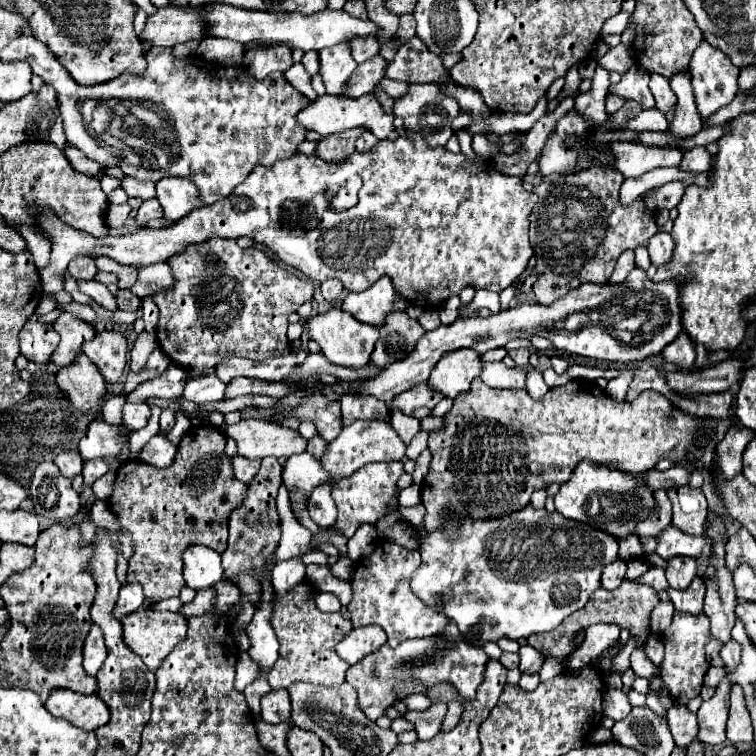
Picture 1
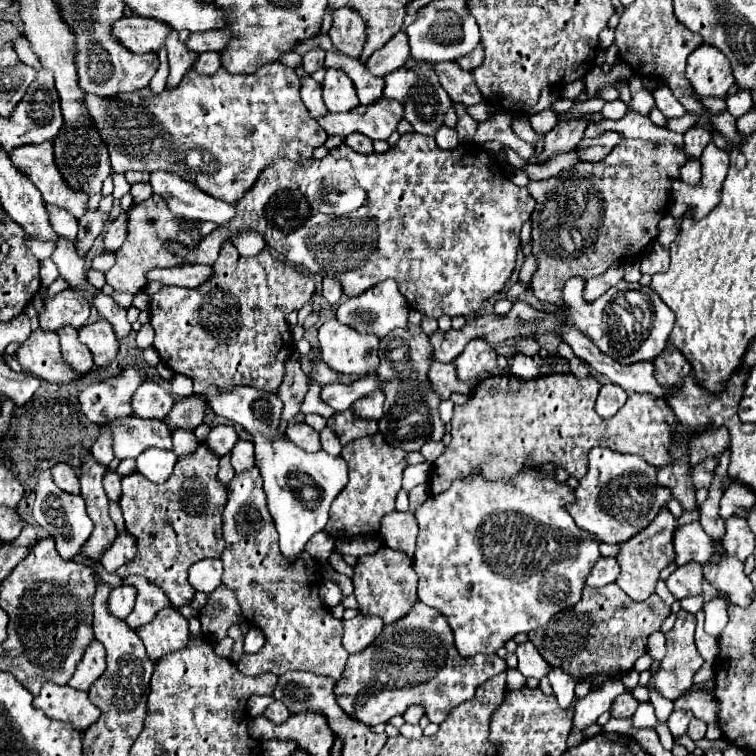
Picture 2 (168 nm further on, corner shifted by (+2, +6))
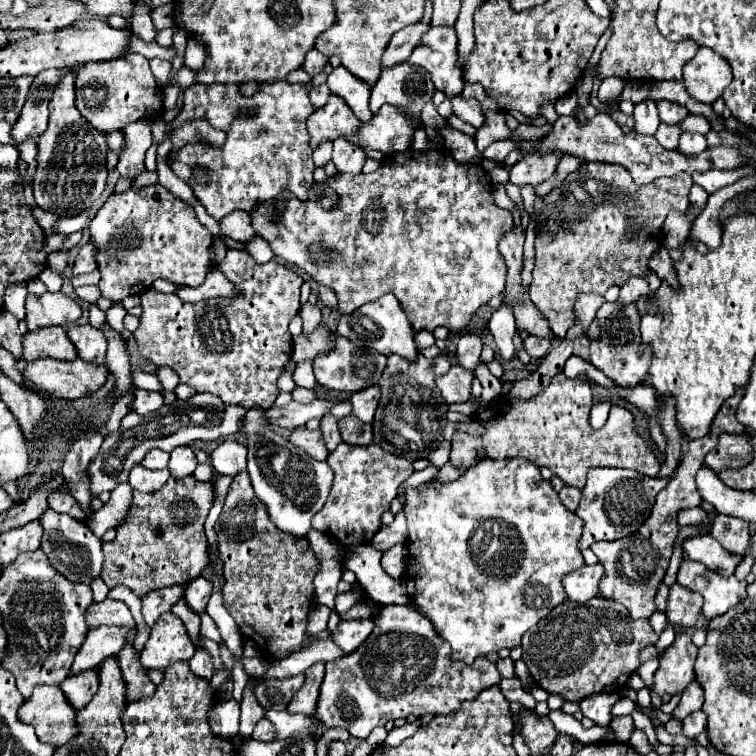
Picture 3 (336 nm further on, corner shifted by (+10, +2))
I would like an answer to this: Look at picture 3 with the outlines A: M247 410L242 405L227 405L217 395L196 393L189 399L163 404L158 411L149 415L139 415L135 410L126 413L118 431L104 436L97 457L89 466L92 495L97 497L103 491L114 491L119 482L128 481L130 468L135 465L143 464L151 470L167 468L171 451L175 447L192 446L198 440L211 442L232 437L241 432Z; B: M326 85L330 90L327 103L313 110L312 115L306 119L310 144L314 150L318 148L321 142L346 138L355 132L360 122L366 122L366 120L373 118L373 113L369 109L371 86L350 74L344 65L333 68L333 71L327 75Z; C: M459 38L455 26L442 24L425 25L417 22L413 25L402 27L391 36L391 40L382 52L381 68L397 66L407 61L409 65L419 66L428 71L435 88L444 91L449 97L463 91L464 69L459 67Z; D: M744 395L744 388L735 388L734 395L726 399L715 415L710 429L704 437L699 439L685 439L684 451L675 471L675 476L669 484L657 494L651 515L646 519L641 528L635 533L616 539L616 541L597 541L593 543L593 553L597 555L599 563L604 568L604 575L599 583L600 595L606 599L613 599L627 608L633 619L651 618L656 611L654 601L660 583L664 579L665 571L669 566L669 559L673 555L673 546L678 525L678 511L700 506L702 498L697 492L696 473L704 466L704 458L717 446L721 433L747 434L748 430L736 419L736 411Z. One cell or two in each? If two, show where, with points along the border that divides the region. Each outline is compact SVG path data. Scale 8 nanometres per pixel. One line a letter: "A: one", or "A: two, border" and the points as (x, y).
A: two, border (170, 453), (159, 448), (151, 448), (145, 453), (143, 463)
B: two, border (330, 94), (338, 94), (360, 121)
C: two, border (430, 25), (420, 36), (420, 40), (409, 53), (407, 60)
D: one

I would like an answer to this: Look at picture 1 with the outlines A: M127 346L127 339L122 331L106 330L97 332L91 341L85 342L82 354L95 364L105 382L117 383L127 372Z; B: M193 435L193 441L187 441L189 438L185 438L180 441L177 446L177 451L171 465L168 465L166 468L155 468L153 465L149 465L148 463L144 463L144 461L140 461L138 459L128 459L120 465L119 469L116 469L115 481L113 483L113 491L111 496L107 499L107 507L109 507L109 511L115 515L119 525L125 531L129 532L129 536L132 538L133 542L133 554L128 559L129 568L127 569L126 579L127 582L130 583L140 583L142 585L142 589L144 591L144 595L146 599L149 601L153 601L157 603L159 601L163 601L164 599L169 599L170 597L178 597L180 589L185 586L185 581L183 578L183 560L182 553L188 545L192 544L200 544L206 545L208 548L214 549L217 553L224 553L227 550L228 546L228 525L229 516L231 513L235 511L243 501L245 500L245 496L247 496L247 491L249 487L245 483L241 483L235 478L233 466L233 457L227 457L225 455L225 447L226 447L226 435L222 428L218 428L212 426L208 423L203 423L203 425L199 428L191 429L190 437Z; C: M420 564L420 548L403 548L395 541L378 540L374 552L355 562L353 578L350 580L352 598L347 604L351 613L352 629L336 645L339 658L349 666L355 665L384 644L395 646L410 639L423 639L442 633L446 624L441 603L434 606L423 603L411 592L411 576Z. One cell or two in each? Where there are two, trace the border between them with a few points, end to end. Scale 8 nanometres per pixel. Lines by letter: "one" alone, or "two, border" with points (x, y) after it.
A: one
B: one
C: two, border (352, 628), (376, 624), (386, 635), (387, 643)

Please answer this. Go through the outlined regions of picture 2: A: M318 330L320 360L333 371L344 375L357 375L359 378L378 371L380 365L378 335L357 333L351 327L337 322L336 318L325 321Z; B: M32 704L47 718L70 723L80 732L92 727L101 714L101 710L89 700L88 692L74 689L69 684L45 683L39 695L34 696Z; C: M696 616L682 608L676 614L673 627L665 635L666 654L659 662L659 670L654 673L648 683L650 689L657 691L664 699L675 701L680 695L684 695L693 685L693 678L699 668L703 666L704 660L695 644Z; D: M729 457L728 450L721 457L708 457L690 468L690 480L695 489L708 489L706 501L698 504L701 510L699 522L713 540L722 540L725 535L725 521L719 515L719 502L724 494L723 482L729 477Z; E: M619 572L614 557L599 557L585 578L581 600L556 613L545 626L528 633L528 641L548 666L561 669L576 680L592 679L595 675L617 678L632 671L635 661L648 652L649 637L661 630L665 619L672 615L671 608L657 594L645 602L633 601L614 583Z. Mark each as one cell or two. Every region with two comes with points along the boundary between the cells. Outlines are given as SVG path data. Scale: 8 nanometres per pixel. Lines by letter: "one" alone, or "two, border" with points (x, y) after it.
A: one
B: one
C: one
D: two, border (718, 458), (713, 474), (708, 489)
E: two, border (613, 583), (609, 582), (598, 588), (586, 586)

